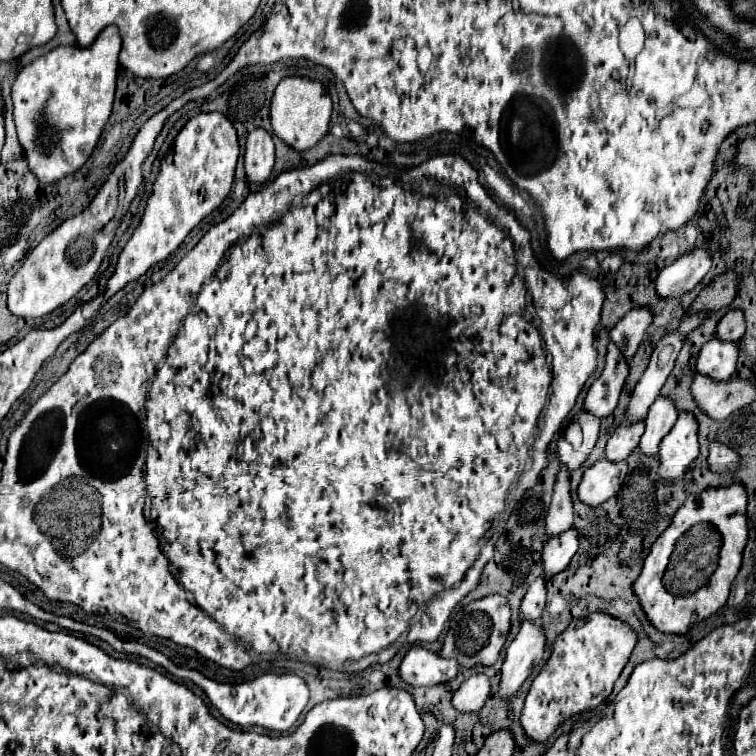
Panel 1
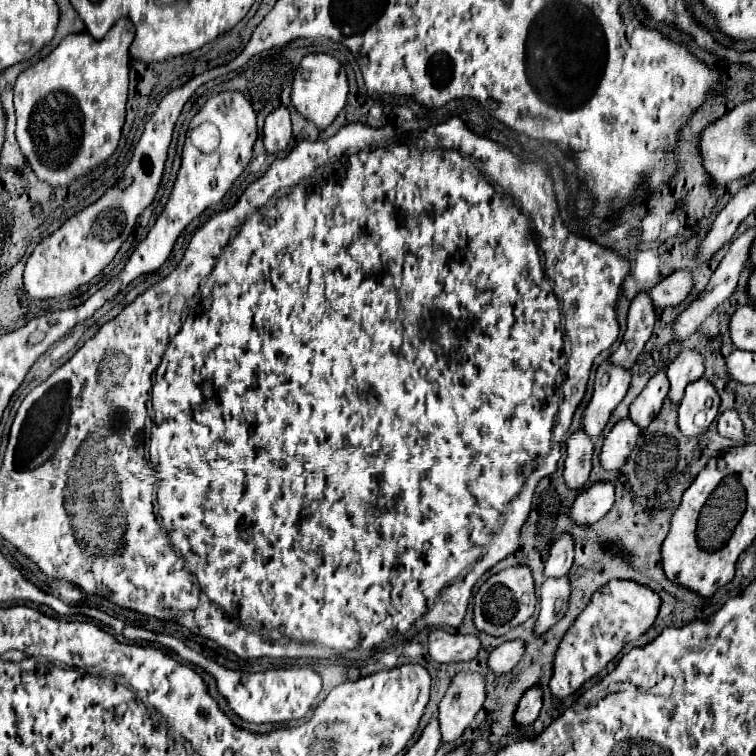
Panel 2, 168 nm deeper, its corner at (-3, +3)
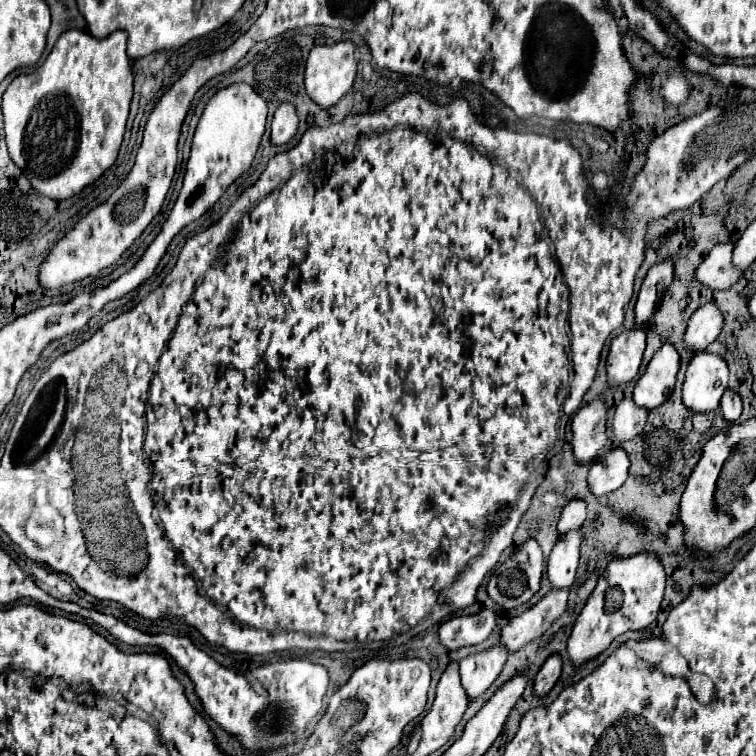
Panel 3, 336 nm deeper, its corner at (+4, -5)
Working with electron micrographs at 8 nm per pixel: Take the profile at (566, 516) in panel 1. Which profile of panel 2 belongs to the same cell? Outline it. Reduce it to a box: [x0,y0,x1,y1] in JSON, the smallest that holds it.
[565,428,595,490]

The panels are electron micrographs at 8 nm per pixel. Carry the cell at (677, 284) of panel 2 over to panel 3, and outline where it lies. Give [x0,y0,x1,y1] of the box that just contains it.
[692,242,740,290]

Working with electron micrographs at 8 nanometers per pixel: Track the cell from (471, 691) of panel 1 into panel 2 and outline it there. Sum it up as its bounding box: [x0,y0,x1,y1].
[489,638,527,674]

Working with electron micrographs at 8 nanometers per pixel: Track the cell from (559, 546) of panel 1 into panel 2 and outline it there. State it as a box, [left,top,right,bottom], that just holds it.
[569,482,615,524]

